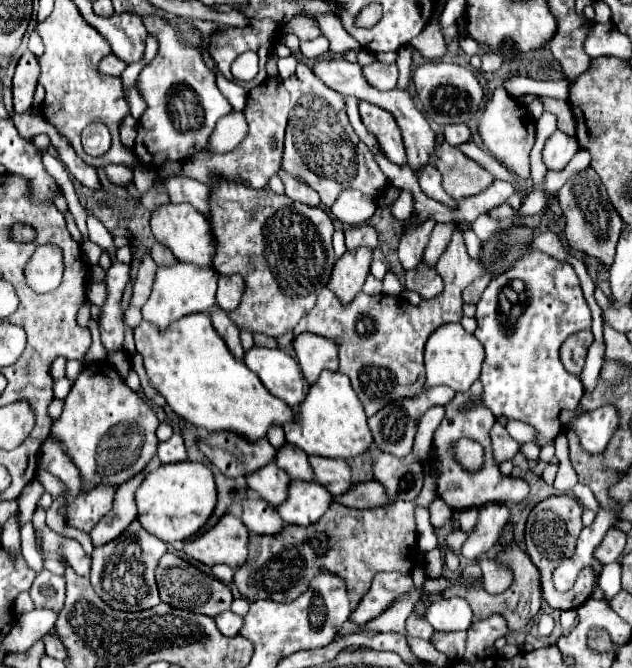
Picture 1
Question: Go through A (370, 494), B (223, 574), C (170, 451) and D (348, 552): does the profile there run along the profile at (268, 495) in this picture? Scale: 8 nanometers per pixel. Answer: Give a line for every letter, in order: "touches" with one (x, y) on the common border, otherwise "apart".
A: apart
B: apart
C: apart
D: apart

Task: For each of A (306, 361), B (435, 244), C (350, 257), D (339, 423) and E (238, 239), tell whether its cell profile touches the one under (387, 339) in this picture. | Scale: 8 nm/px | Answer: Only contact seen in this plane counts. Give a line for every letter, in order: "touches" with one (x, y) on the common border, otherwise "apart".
A: touches (325, 337)
B: touches (447, 246)
C: touches (338, 298)
D: touches (355, 392)
E: touches (311, 309)

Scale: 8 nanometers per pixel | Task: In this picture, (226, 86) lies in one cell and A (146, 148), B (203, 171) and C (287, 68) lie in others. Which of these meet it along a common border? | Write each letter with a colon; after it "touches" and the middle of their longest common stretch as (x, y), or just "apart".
A: touches (221, 91)
B: touches (246, 100)
C: apart

